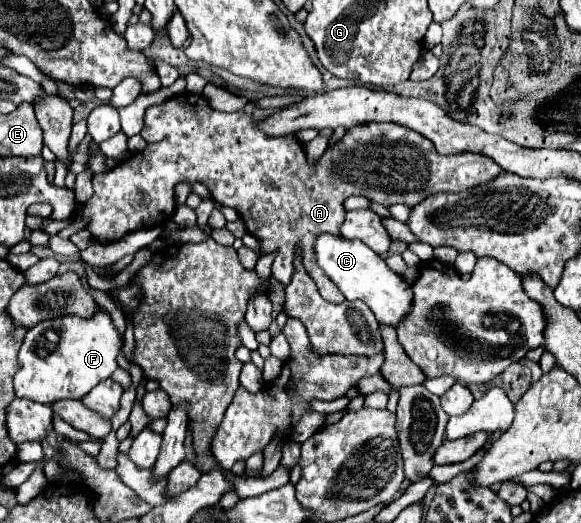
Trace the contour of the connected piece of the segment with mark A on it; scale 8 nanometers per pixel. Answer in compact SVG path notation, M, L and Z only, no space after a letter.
M186 92L186 94L174 96L172 100L176 100L176 102L168 104L168 106L170 106L172 110L176 110L176 114L170 114L170 116L178 116L178 112L180 112L180 132L178 132L178 134L172 134L172 136L168 136L168 138L164 138L162 142L148 144L146 150L136 152L136 154L132 154L130 158L118 162L118 166L114 166L110 172L106 172L106 174L96 174L96 176L92 178L94 196L88 200L88 204L84 204L84 206L80 208L80 212L72 218L72 222L78 220L78 218L90 218L88 230L92 232L92 236L94 236L98 242L104 242L104 244L106 244L106 242L114 242L114 240L120 240L120 238L122 238L124 234L128 234L128 232L134 232L134 230L140 230L140 228L150 228L150 226L156 226L158 222L166 222L166 220L172 216L172 212L174 212L174 188L176 188L176 184L180 184L180 182L190 182L190 184L192 184L192 182L200 182L200 184L204 184L204 186L208 188L212 200L216 200L216 202L220 202L220 204L224 204L224 206L230 206L230 208L234 208L234 210L240 214L240 218L242 218L244 224L246 224L248 234L252 234L252 236L258 240L262 254L272 254L272 252L276 254L276 258L274 258L274 262L272 262L272 276L274 276L278 282L282 282L282 284L290 282L290 278L292 278L292 274L294 274L296 250L300 248L302 266L306 268L308 276L316 282L316 286L318 286L322 298L328 300L328 302L334 302L334 304L342 302L342 300L344 300L344 294L338 290L338 286L334 286L334 282L330 282L330 278L326 278L326 274L322 274L322 270L318 270L318 264L314 262L314 238L316 238L318 234L338 234L338 236L340 236L340 226L342 226L344 216L346 216L344 200L346 200L348 196L366 196L368 200L378 202L378 204L384 204L384 206L392 206L392 204L402 202L402 204L406 204L406 206L412 208L412 206L416 206L418 202L422 202L422 200L424 200L426 196L430 196L430 194L436 194L436 192L464 192L464 190L468 190L468 188L472 188L472 186L478 186L478 184L484 184L484 182L494 180L494 178L502 172L502 168L500 168L492 158L488 158L488 156L482 156L482 154L452 154L452 156L442 156L442 154L438 154L438 152L434 150L432 142L430 142L428 138L424 138L422 134L418 134L418 132L414 132L414 130L410 130L410 128L406 128L406 126L400 126L400 124L382 124L382 122L358 124L358 126L346 130L346 136L340 138L338 144L328 146L326 152L324 152L314 164L310 164L310 162L306 160L306 150L304 150L302 142L300 142L294 134L290 134L290 136L280 136L280 138L270 138L270 136L262 134L262 132L256 128L256 124L262 122L262 118L266 118L266 114L270 114L270 110L260 108L256 102L248 102L246 108L242 108L240 112L226 114L226 112L218 112L218 110L210 108L208 102L206 102L206 98L204 98L202 94Z

